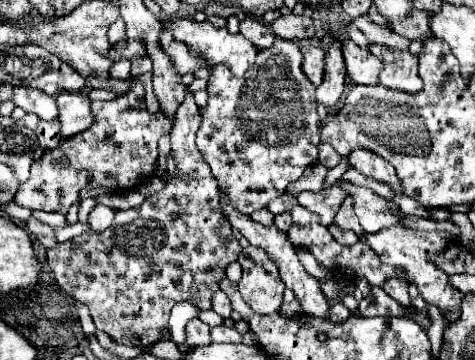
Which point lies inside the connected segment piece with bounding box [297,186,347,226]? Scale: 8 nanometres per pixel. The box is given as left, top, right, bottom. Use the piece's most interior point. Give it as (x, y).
(324, 203)

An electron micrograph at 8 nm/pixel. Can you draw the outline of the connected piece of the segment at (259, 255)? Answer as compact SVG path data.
M247 246L241 250L237 262L243 266L243 278L239 280L239 292L243 300L257 314L279 312L285 284L279 278L279 270L267 252L255 246Z

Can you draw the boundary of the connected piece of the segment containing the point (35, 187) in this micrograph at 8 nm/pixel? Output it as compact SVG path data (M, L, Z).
M140 83L127 94L115 100L95 100L91 102L93 124L89 130L75 134L73 138L63 138L55 150L45 150L39 160L31 166L31 176L23 182L15 194L15 204L67 214L73 202L79 200L81 190L91 190L97 186L107 186L111 190L133 190L153 176L157 164L157 140L171 130L171 120L159 110L151 114L144 100L144 88Z

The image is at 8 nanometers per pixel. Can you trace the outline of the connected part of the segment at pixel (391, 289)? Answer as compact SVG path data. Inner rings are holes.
M391 278L389 282L383 284L383 290L385 290L393 300L397 300L397 302L403 304L403 306L409 306L409 304L411 304L409 294L407 294L407 288L409 288L409 284L407 284L405 280L401 280L401 278Z

